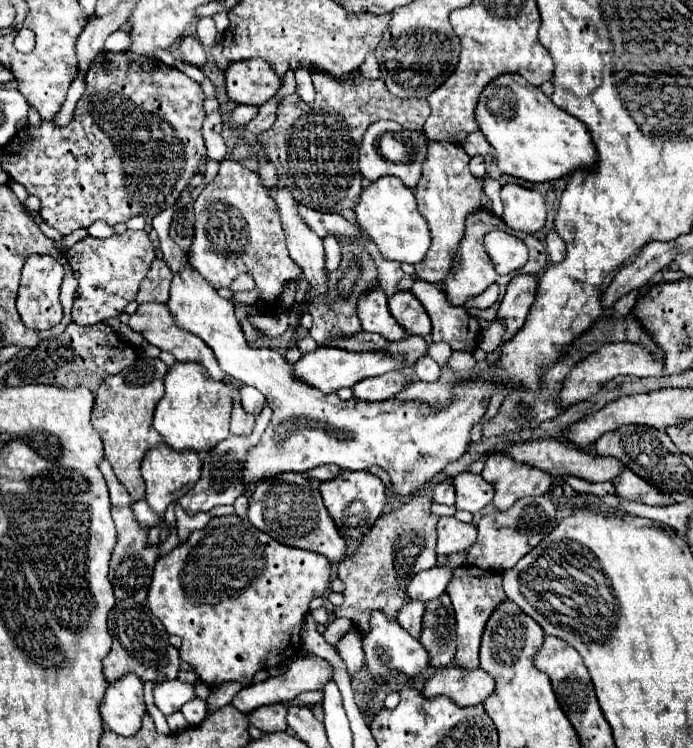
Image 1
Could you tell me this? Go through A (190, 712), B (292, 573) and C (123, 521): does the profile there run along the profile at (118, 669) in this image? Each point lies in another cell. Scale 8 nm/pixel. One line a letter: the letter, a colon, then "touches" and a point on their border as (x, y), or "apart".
A: apart
B: touches (157, 618)
C: touches (132, 599)

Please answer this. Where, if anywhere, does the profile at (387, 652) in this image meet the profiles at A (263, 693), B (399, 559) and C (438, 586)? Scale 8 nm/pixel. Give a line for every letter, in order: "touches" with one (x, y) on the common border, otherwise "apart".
A: apart
B: touches (370, 617)
C: apart

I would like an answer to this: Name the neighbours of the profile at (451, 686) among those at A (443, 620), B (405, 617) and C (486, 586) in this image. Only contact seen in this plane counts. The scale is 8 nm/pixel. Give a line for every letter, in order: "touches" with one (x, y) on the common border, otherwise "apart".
A: touches (445, 666)
B: apart
C: touches (465, 667)

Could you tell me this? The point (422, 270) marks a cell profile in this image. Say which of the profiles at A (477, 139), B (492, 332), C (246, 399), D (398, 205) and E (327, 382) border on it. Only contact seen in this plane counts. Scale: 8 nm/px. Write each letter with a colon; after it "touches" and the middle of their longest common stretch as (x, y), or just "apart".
A: touches (465, 151)
B: apart
C: apart
D: touches (427, 226)
E: apart

